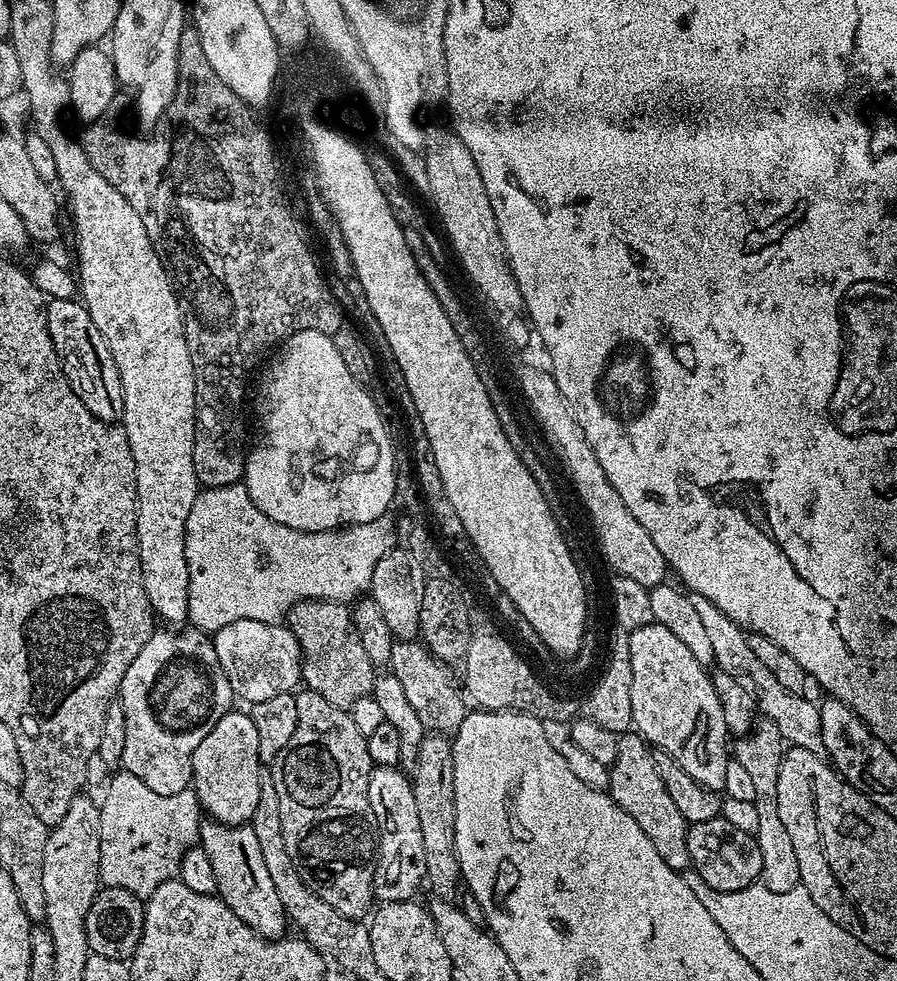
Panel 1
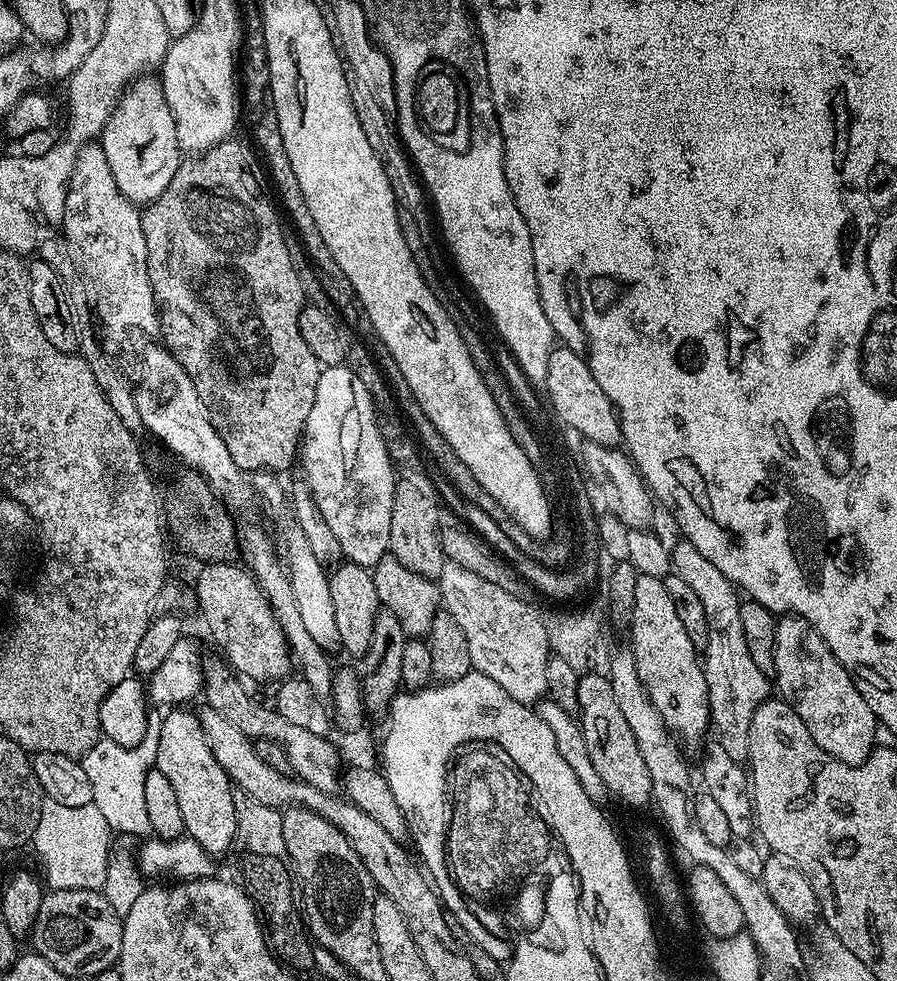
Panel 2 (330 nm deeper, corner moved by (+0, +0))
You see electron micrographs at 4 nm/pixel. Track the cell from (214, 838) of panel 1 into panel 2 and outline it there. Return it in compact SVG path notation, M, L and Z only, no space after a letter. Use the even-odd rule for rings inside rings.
M176 706L165 715L162 722L162 736L159 739L157 760L154 768L166 776L174 785L174 795L182 810L184 831L206 854L213 858L231 853L236 837L236 813L238 800L232 797L234 785L227 774L214 762L210 746L202 734L200 717L195 711L187 712L187 707Z

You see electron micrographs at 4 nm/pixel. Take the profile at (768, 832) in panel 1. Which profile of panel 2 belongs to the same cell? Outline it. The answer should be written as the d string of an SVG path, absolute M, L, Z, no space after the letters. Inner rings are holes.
M683 538L671 545L672 572L682 578L698 594L706 613L706 646L702 649L704 677L708 687L708 705L710 706L711 727L716 728L714 740L722 744L730 758L739 762L747 761L750 750L750 722L754 722L754 710L769 699L769 677L754 666L754 658L750 658L750 650L746 646L746 634L742 634L741 593L735 584L729 582L726 574L709 562L694 542Z

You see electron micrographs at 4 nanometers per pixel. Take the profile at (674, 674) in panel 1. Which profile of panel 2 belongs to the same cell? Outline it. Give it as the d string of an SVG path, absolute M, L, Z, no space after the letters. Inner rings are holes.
M640 575L634 585L631 628L630 649L637 663L638 676L662 722L673 737L703 741L704 731L709 731L712 715L702 656L694 642L690 642L690 634L686 634L682 627L678 610L674 610L674 602L663 580Z

